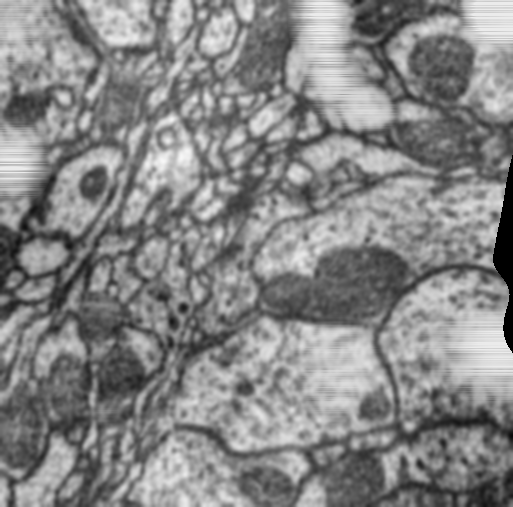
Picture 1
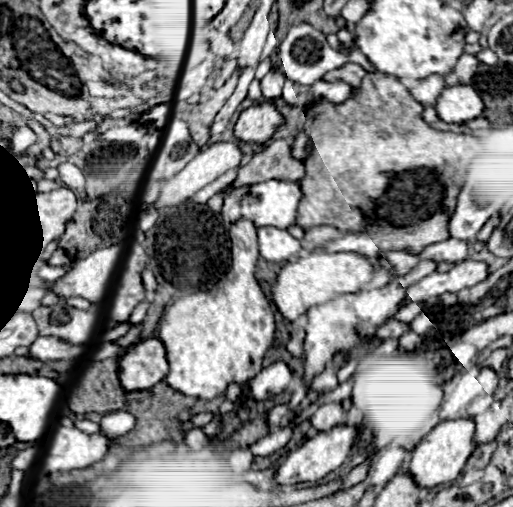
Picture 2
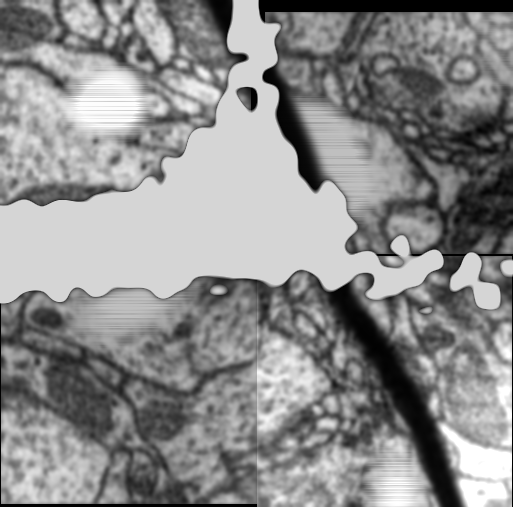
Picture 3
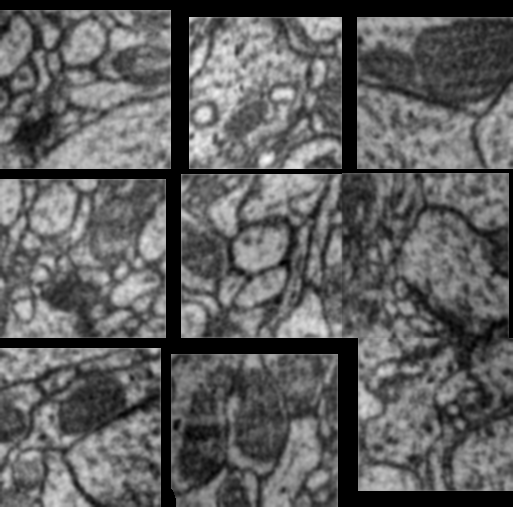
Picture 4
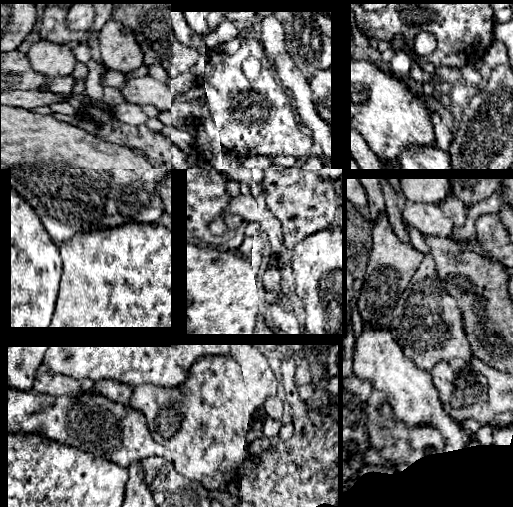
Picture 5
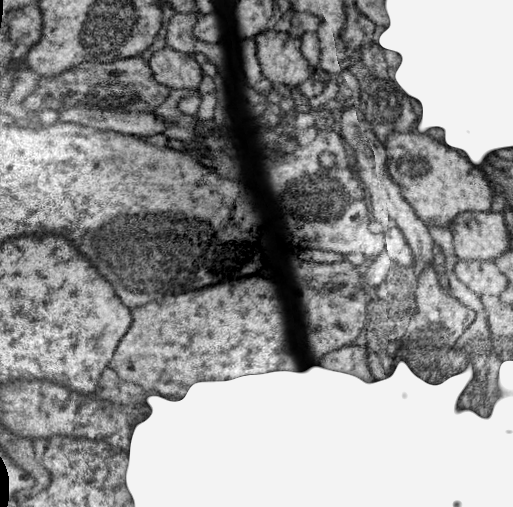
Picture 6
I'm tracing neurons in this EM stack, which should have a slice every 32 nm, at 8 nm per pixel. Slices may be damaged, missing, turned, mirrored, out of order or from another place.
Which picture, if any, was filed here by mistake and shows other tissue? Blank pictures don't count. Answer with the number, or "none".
2

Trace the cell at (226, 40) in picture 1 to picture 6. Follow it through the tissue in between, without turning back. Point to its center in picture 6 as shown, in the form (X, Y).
(279, 54)

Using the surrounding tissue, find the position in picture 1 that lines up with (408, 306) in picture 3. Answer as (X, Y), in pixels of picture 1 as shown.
(20, 335)

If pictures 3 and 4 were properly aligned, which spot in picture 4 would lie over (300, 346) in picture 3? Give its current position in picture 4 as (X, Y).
(410, 230)

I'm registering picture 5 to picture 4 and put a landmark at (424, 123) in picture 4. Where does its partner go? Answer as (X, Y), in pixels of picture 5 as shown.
(105, 258)

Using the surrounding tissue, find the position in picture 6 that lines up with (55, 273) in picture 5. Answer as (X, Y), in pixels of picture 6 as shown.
(123, 325)

